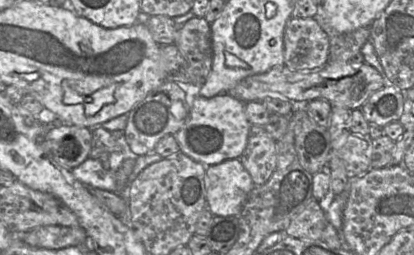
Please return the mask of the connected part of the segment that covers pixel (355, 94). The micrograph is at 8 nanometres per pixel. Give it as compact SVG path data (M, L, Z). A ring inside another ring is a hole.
M365 61L361 64L333 63L314 72L292 71L286 65L271 68L265 73L246 77L229 92L244 103L262 101L266 96L283 96L293 103L324 99L331 107L360 109L365 101L384 86L383 76Z

